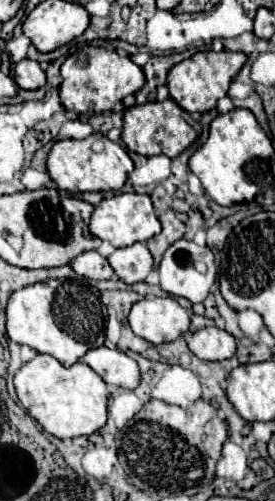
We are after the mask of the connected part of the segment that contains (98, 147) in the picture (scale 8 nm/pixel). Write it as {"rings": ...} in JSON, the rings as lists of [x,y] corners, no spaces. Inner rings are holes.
{"rings":[[[91,133],[85,139],[55,141],[47,157],[47,171],[51,179],[57,183],[57,187],[69,193],[109,191],[121,189],[125,185],[129,171],[133,171],[133,161],[119,143],[107,139],[101,133]]]}

